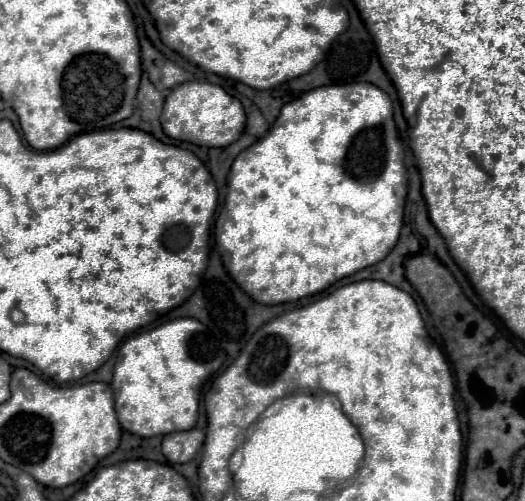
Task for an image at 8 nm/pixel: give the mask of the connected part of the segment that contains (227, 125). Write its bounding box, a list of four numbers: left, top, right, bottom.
[160,83,244,147]

